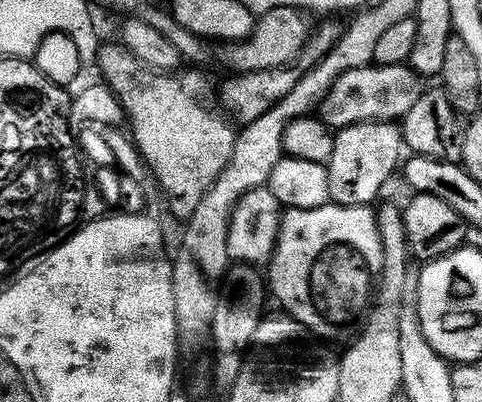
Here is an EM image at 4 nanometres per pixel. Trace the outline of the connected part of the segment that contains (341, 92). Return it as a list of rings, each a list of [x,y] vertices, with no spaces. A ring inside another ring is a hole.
[[[390,64],[389,66],[355,66],[338,80],[326,92],[318,107],[318,117],[329,128],[339,128],[358,124],[359,122],[390,122],[403,119],[414,103],[423,96],[426,89],[425,79],[407,64]]]

